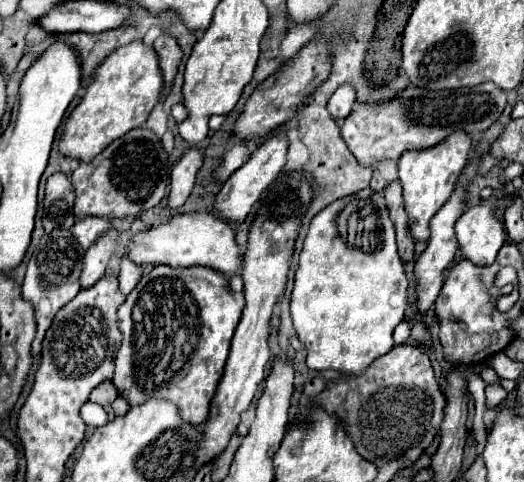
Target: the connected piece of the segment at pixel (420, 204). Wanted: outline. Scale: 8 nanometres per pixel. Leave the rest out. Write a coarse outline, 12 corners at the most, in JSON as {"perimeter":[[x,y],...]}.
{"perimeter":[[452,133],[398,161],[408,229],[428,241],[430,219],[468,163],[472,139]]}

